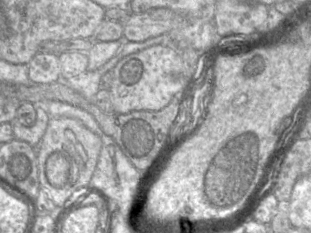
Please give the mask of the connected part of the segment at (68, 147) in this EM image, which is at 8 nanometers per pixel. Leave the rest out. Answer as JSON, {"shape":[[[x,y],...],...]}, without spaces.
{"shape":[[[50,118],[45,134],[36,148],[37,165],[40,186],[57,206],[60,207],[75,189],[90,185],[102,146],[101,138],[80,120]]]}

